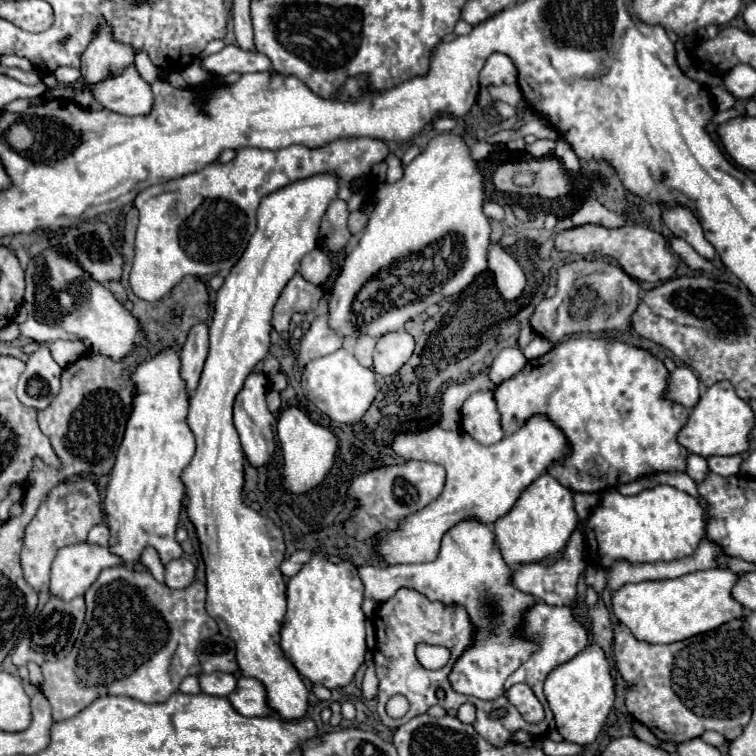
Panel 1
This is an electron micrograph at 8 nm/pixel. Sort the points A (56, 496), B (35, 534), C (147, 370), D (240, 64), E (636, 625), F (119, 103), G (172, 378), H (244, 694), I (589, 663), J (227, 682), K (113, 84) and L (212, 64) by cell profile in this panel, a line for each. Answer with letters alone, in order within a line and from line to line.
A B
C G
D L
E
F K
H
I
J

